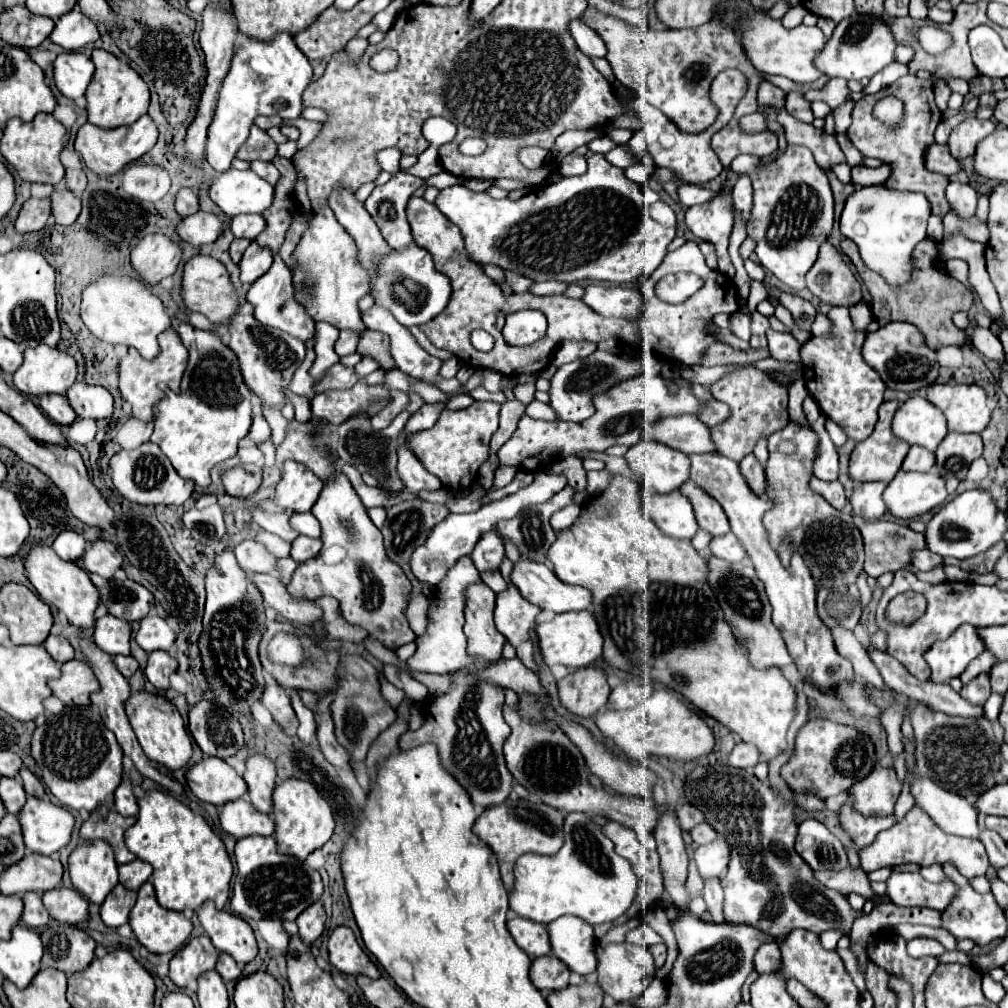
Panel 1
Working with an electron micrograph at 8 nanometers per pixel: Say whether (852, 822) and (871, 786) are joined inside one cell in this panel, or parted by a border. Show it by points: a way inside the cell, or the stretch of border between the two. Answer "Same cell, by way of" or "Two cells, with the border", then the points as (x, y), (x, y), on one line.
Two cells, with the border (849, 798), (852, 802), (852, 811), (864, 814), (865, 816), (886, 816), (894, 814)

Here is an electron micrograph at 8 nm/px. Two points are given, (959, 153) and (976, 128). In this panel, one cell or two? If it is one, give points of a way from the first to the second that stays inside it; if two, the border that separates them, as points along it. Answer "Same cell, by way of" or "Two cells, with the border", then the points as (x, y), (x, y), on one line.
Same cell, by way of (965, 142)

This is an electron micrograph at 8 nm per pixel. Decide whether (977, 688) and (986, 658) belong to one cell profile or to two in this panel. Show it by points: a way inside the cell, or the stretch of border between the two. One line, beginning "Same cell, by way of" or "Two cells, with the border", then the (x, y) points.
Two cells, with the border (963, 684), (969, 683), (970, 681), (972, 681), (972, 679), (975, 679), (978, 675), (980, 675), (980, 673), (989, 673)

